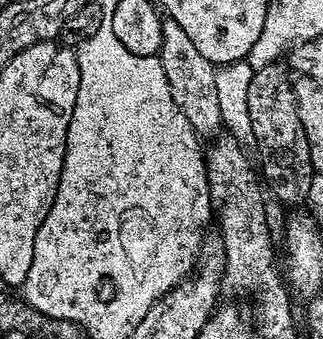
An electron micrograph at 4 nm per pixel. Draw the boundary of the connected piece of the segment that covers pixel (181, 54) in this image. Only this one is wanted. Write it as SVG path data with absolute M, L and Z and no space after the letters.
M165 16L161 20L162 43L160 44L159 59L162 63L162 71L166 73L166 83L170 83L170 95L174 95L174 103L178 103L178 111L186 115L190 127L201 139L212 139L221 132L222 111L219 110L218 90L215 86L217 66L194 47L190 35L174 23L174 19Z

